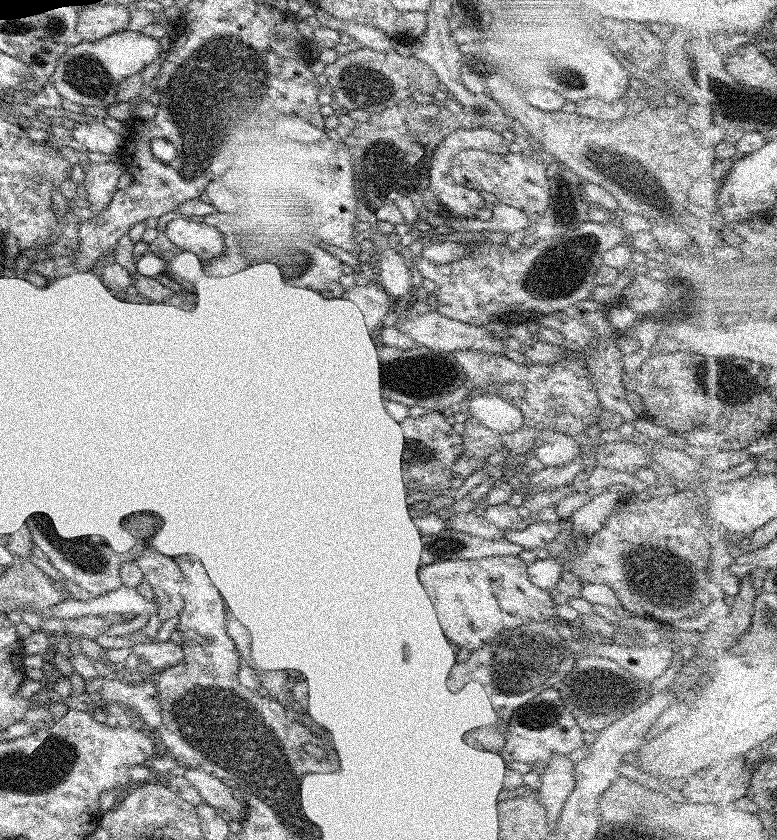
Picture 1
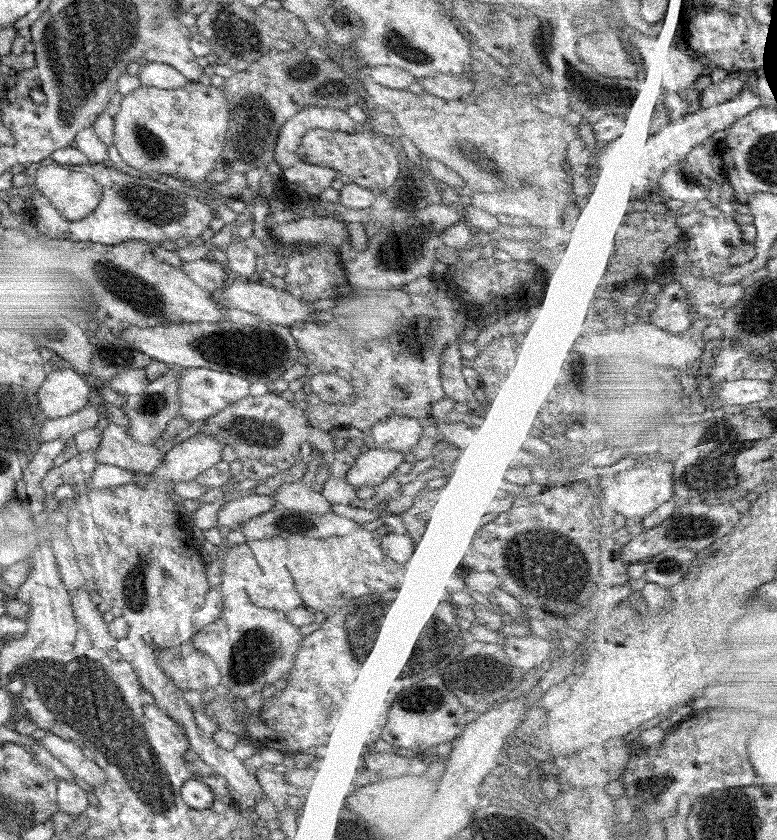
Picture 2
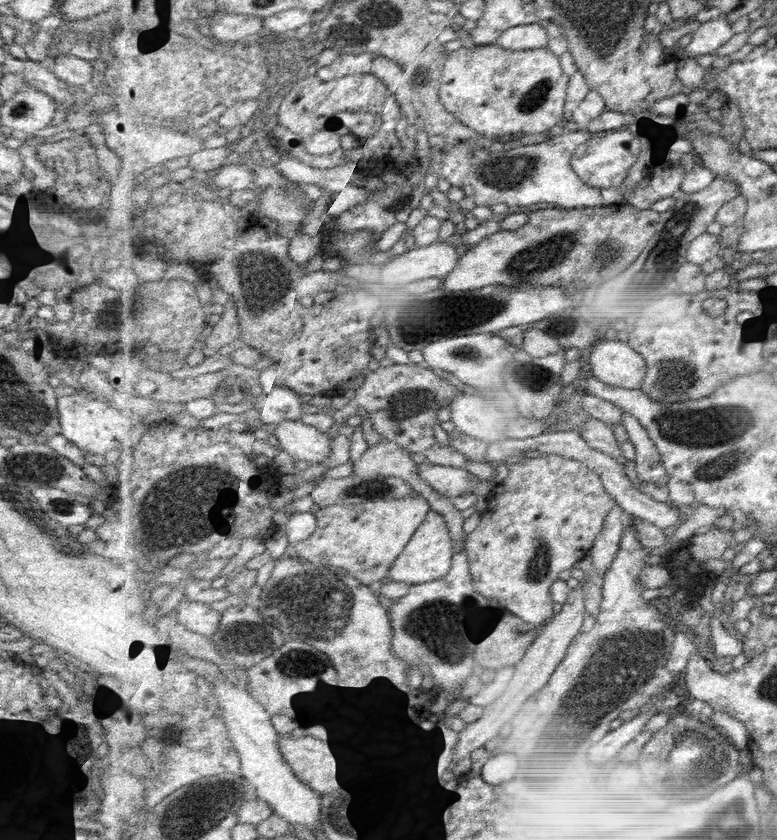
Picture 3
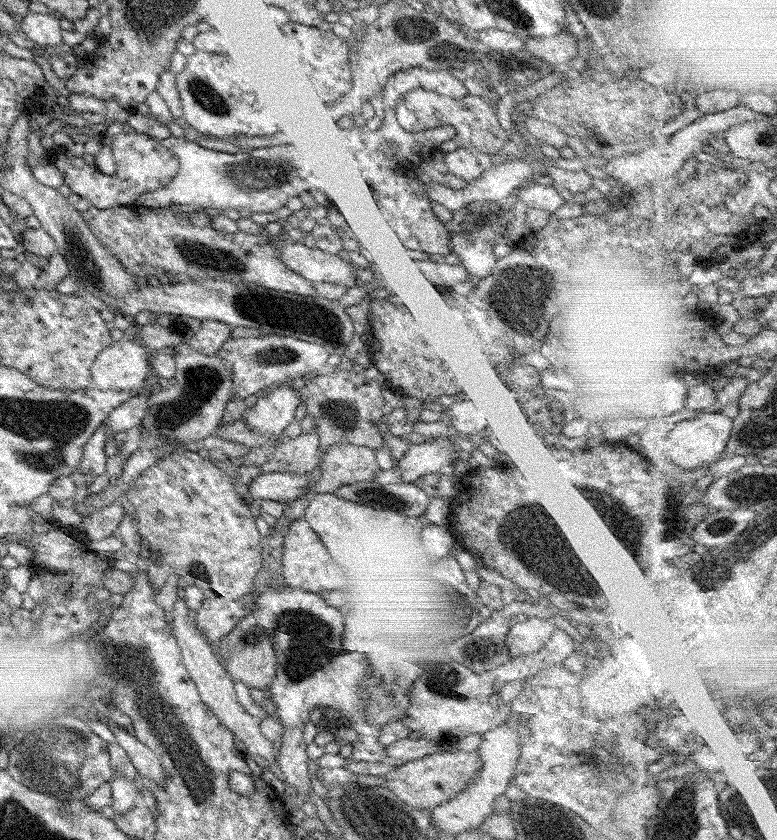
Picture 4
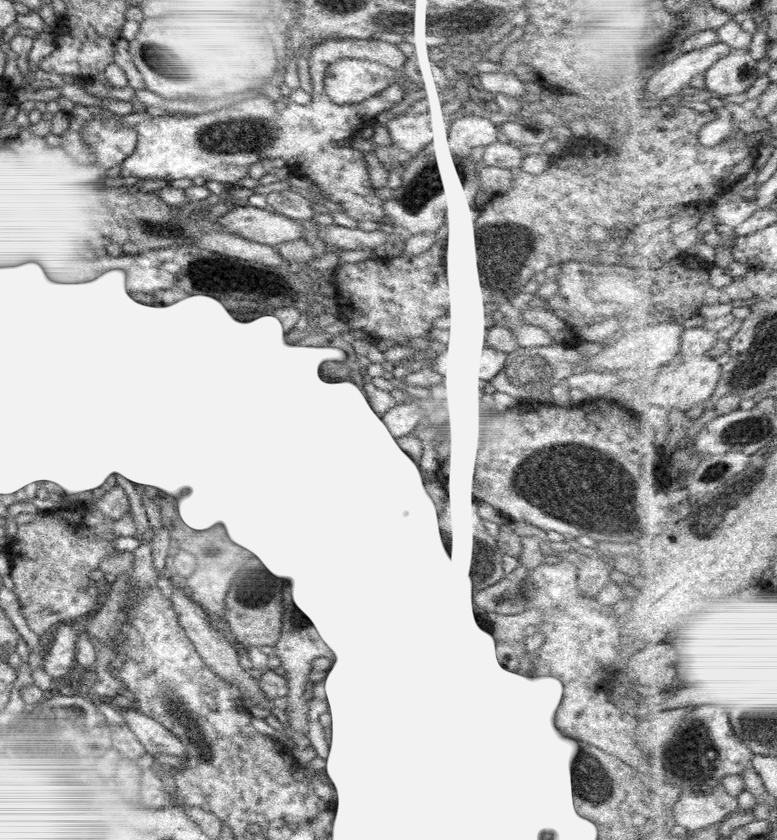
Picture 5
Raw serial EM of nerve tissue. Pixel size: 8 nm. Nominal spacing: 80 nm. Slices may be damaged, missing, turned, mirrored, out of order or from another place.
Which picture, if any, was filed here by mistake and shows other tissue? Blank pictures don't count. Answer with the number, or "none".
none

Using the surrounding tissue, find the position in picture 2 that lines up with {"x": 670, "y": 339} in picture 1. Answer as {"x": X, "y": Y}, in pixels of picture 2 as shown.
{"x": 513, "y": 322}

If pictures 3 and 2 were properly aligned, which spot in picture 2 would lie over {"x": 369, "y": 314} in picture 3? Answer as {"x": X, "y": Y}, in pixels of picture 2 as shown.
{"x": 301, "y": 347}

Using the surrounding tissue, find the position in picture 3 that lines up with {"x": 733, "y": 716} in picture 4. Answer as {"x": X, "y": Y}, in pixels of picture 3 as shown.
{"x": 29, "y": 685}

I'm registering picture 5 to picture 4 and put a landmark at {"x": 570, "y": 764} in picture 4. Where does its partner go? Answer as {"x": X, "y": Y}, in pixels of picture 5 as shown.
{"x": 587, "y": 697}

